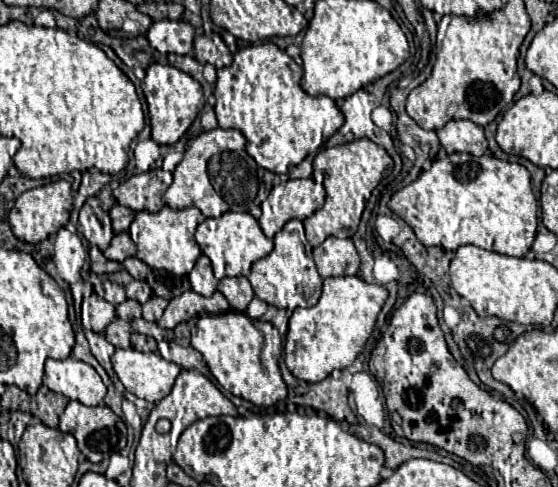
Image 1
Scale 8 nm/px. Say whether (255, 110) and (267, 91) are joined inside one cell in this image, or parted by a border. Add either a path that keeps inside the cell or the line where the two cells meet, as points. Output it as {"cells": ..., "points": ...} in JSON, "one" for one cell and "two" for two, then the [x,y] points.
{"cells":"one","points":[[261,100]]}

